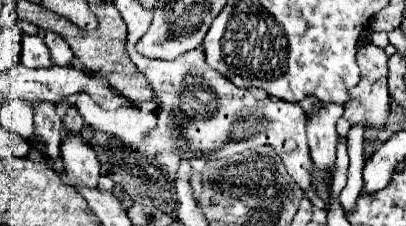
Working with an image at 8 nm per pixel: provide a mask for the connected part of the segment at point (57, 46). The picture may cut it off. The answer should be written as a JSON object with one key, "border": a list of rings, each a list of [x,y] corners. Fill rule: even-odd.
{"border":[[[38,30],[38,36],[44,40],[44,44],[50,48],[50,54],[52,54],[52,62],[58,64],[58,66],[66,66],[72,62],[74,54],[70,50],[70,46],[66,44],[66,40],[50,30]]]}

